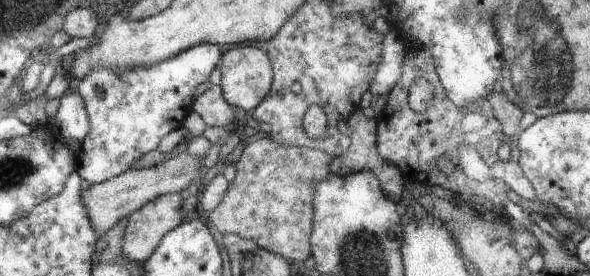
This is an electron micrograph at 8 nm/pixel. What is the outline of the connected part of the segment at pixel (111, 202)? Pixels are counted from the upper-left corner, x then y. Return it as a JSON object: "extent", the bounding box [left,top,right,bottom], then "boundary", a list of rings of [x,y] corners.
{"extent":[83,151,204,235],"boundary":[[[187,151],[173,152],[160,164],[154,164],[147,169],[134,168],[111,181],[91,185],[83,190],[84,204],[91,215],[92,224],[100,235],[108,234],[122,219],[128,219],[132,213],[142,209],[144,205],[163,195],[180,193],[192,182],[202,180],[200,167],[204,159],[199,159]]]}

